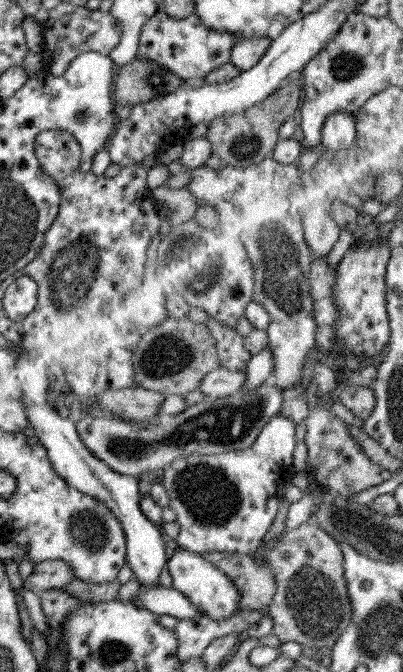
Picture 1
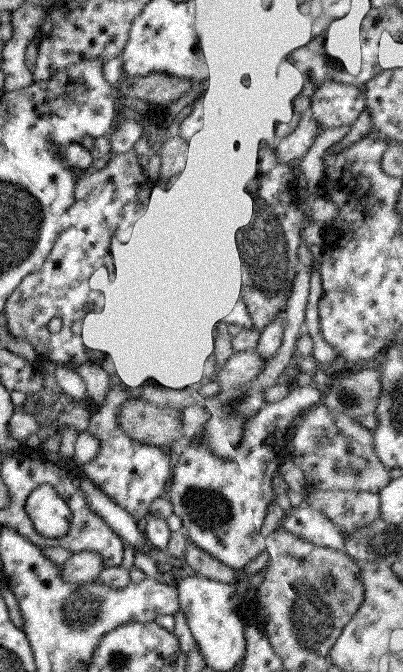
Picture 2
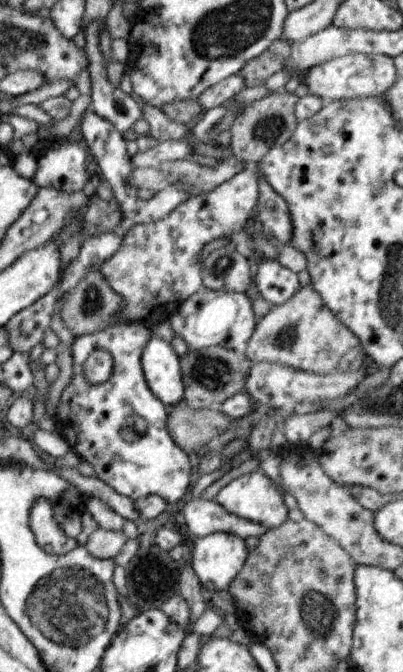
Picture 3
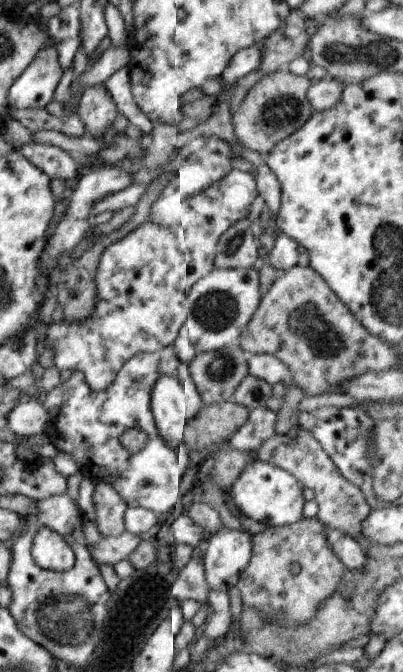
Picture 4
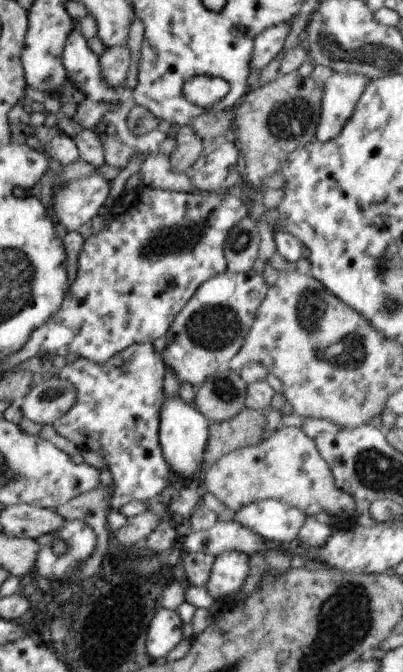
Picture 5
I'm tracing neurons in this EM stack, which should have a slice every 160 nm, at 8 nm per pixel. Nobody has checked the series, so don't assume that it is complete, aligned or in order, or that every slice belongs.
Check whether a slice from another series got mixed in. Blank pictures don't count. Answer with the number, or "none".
none

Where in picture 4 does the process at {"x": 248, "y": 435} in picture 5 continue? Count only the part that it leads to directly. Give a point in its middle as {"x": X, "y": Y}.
{"x": 215, "y": 423}

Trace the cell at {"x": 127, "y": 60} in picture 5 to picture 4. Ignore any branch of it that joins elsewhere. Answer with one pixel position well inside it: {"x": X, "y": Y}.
{"x": 98, "y": 108}

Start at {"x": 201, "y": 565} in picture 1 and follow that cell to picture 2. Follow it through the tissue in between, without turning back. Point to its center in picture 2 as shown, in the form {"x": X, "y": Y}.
{"x": 213, "y": 610}

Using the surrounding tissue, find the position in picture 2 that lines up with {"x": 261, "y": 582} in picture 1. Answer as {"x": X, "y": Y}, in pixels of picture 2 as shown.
{"x": 261, "y": 592}

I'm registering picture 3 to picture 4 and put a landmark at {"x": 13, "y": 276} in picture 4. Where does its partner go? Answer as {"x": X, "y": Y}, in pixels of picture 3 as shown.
{"x": 13, "y": 265}

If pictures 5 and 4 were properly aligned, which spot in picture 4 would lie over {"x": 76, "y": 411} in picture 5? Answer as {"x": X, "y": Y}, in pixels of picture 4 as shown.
{"x": 76, "y": 422}

